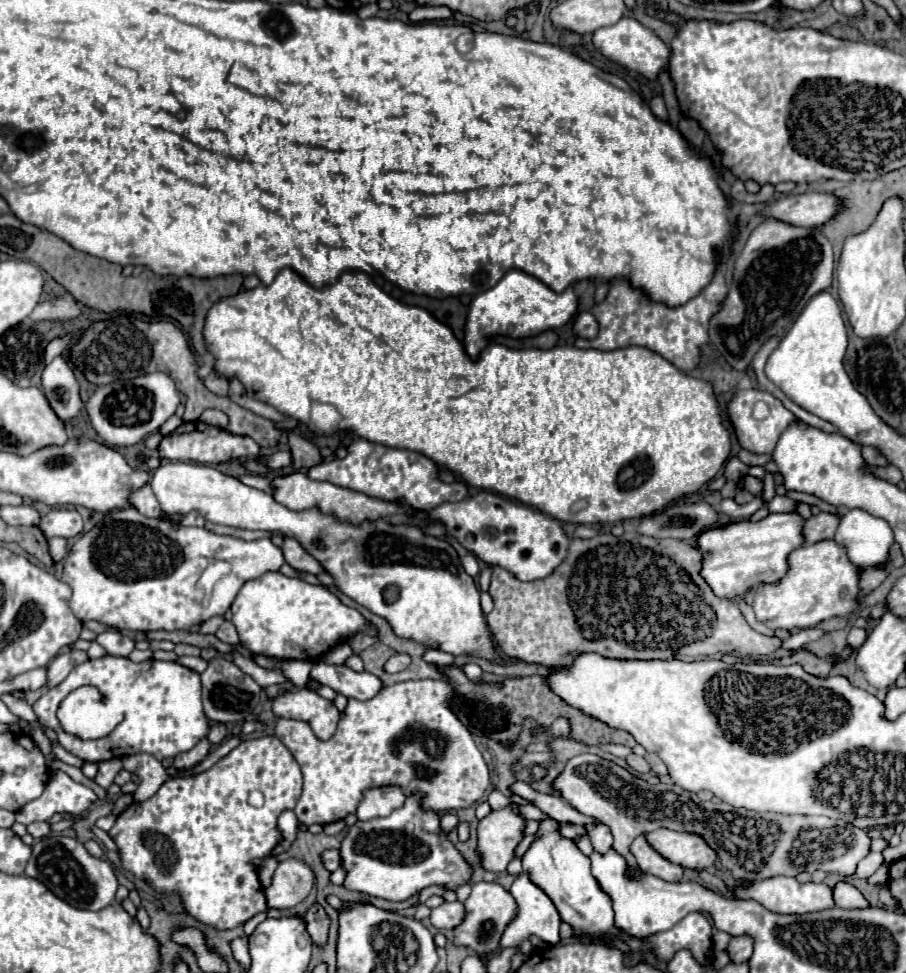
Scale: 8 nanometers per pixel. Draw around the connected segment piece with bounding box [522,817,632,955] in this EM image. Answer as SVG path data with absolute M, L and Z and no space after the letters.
M546 817L540 821L536 839L522 855L522 873L528 873L530 881L540 887L550 901L556 905L560 919L574 929L574 937L582 939L580 943L602 943L614 949L620 949L624 955L630 955L630 945L620 937L624 931L614 925L612 899L600 889L596 877L590 871L590 857L586 857L574 839L560 835L560 823Z

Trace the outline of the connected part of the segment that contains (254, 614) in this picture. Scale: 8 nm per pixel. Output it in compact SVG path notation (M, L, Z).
M268 571L244 583L232 603L232 613L232 623L246 651L274 659L314 661L356 633L378 637L378 629L356 607L342 603L334 591L324 585L310 585L296 577L286 577L280 571Z

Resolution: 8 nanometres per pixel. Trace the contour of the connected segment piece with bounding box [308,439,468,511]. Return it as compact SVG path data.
M356 439L348 447L348 455L344 459L334 459L330 463L320 463L308 471L308 477L314 481L328 481L332 485L366 493L368 497L386 499L386 501L404 501L416 509L430 511L446 501L462 501L468 491L454 491L452 487L438 481L436 465L414 451L392 449L384 445L376 445L364 439Z

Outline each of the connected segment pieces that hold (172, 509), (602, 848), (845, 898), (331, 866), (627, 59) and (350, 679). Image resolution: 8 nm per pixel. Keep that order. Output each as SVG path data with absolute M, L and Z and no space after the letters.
M162 461L152 473L150 487L164 515L198 511L206 521L216 525L294 537L332 575L340 593L388 619L400 637L438 647L452 655L470 653L498 663L512 663L510 659L498 659L492 649L490 631L480 611L478 589L474 579L464 571L454 547L444 539L426 535L416 523L394 525L384 519L350 523L316 507L292 511L272 495L248 487L214 467L182 461Z
M596 823L590 831L590 841L592 841L592 847L598 851L598 853L606 853L608 849L612 849L612 833L608 829L608 825L604 823Z
M840 881L834 887L834 901L842 909L866 909L866 907L870 907L870 903L864 899L864 895L848 881Z
M328 849L322 853L322 861L324 861L324 867L328 871L336 871L342 867L342 859L340 859L340 853L336 849Z
M622 17L618 23L614 23L610 27L596 29L594 35L592 35L592 43L608 61L614 61L614 63L622 65L624 69L636 71L636 73L644 75L650 81L658 79L660 71L664 67L668 67L670 55L672 55L670 45L666 45L652 29L644 27L634 17Z
M314 663L310 677L320 681L322 685L332 687L336 693L342 693L344 697L352 697L358 701L368 701L380 693L384 687L382 681L372 673L356 673L348 669L346 665L326 665L326 663Z

